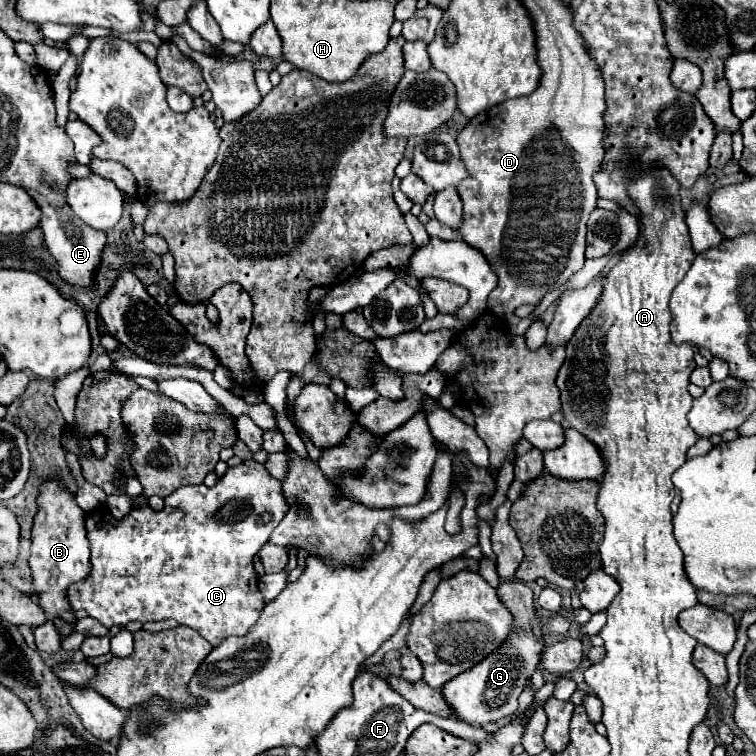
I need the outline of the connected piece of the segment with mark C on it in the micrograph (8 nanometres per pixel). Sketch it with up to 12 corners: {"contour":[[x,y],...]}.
{"contour":[[247,459],[165,509],[87,517],[73,609],[175,619],[217,647],[265,603],[285,517]]}

